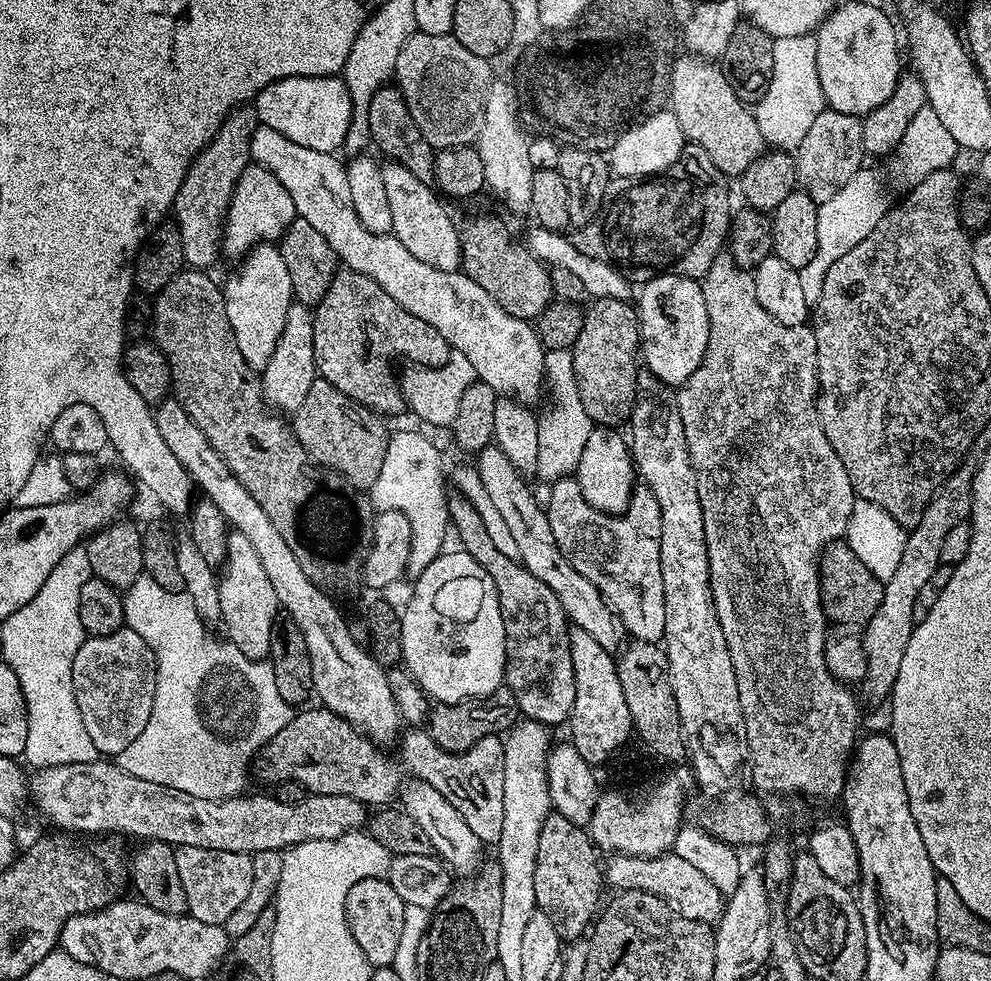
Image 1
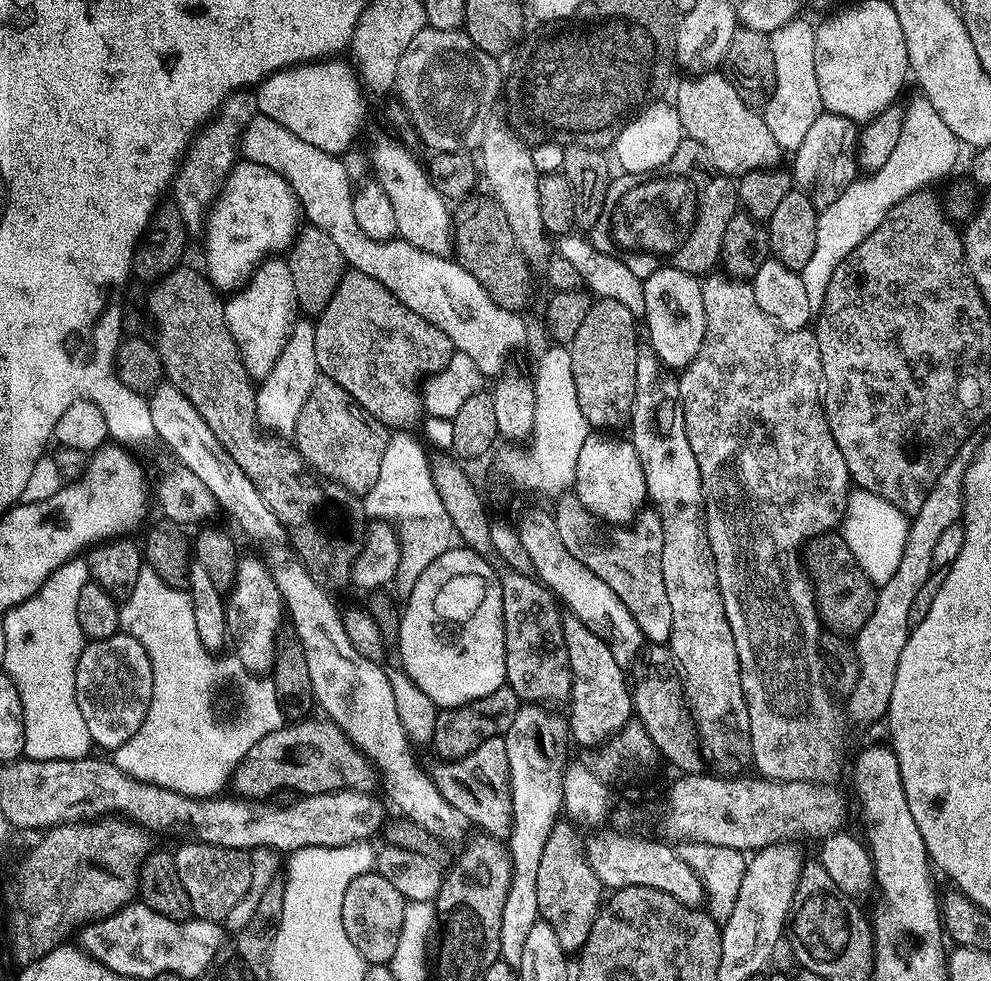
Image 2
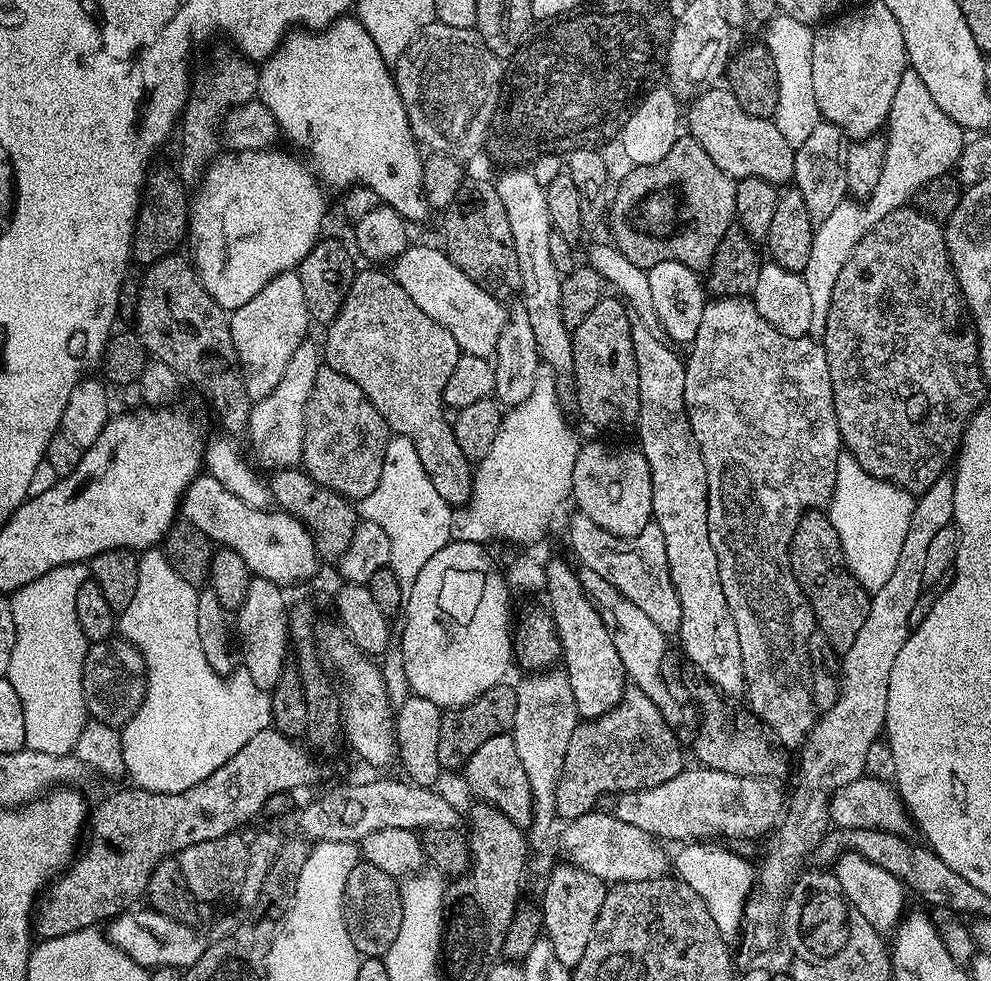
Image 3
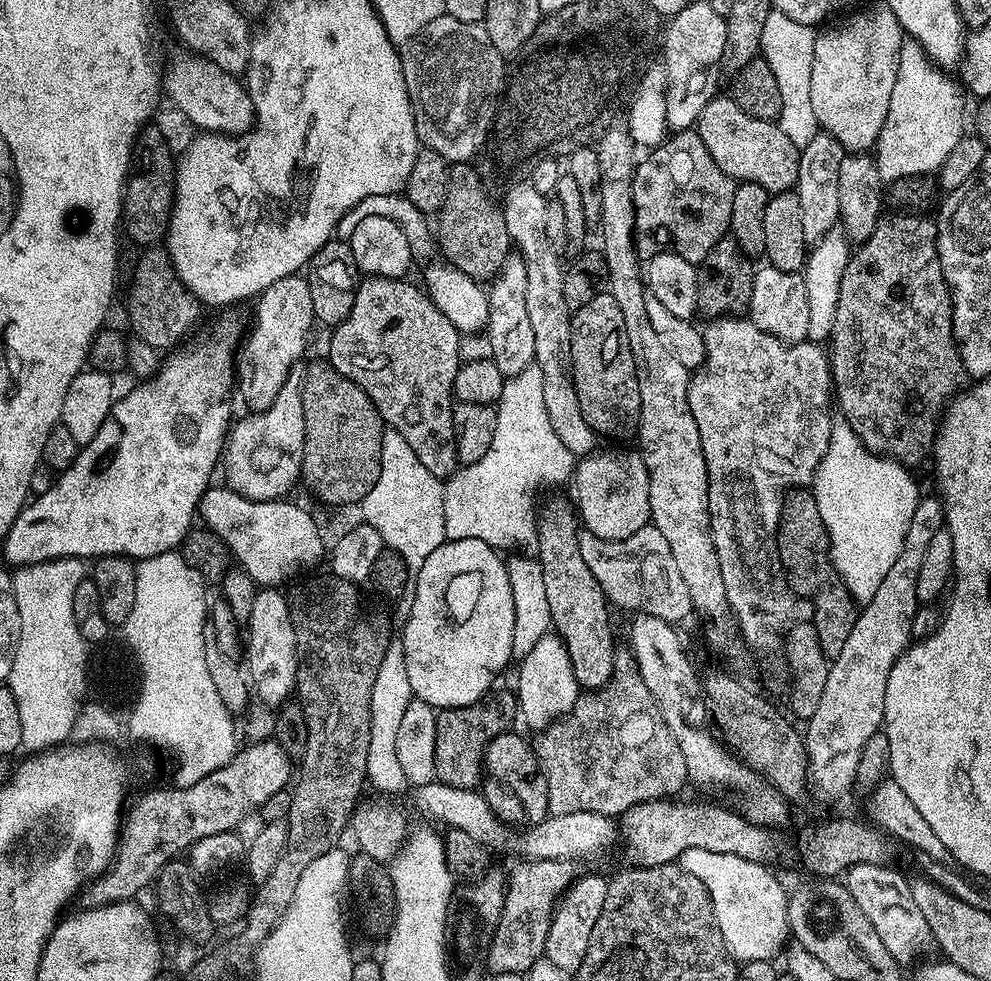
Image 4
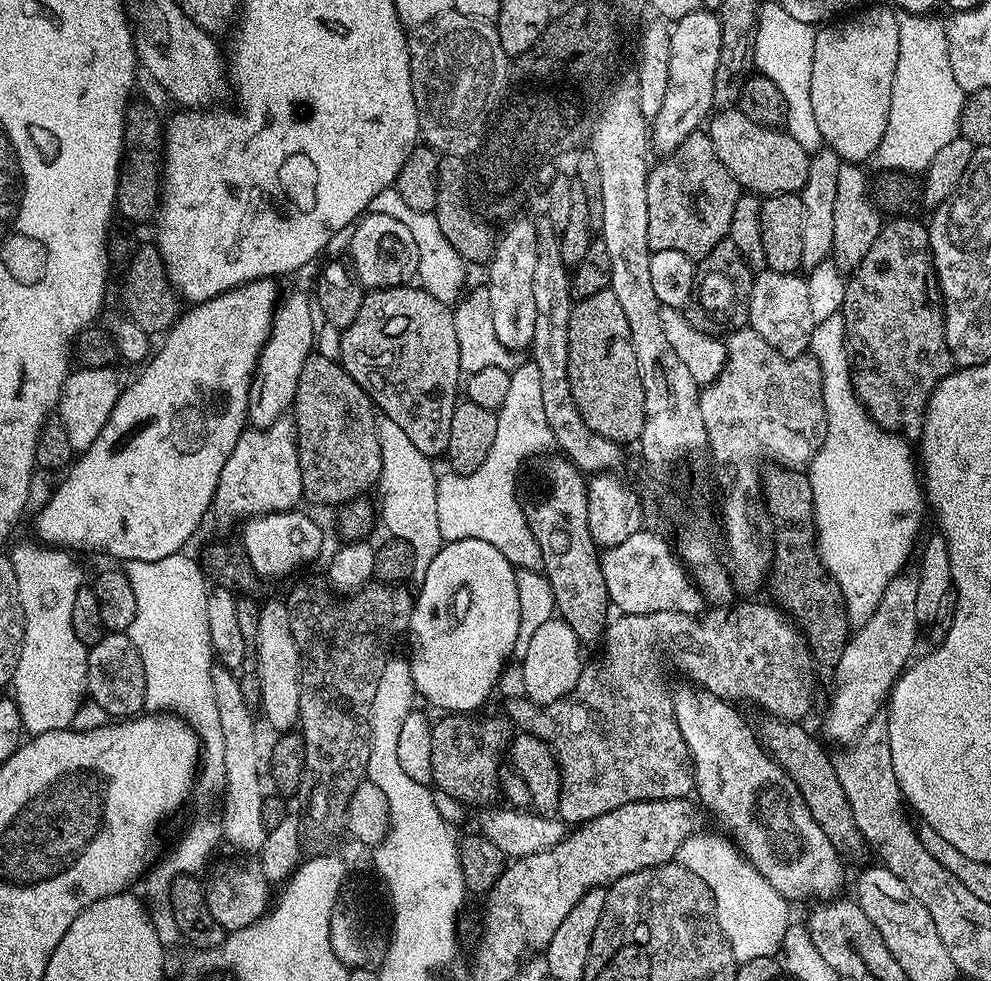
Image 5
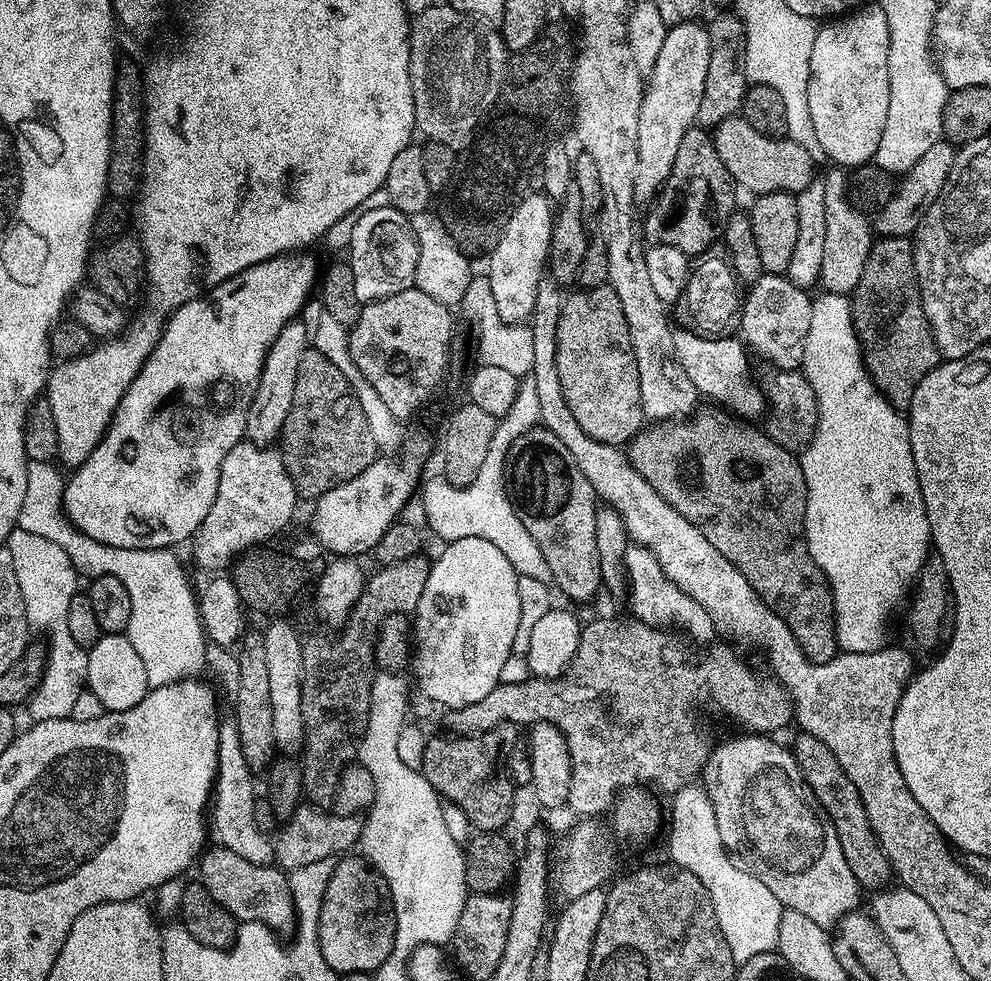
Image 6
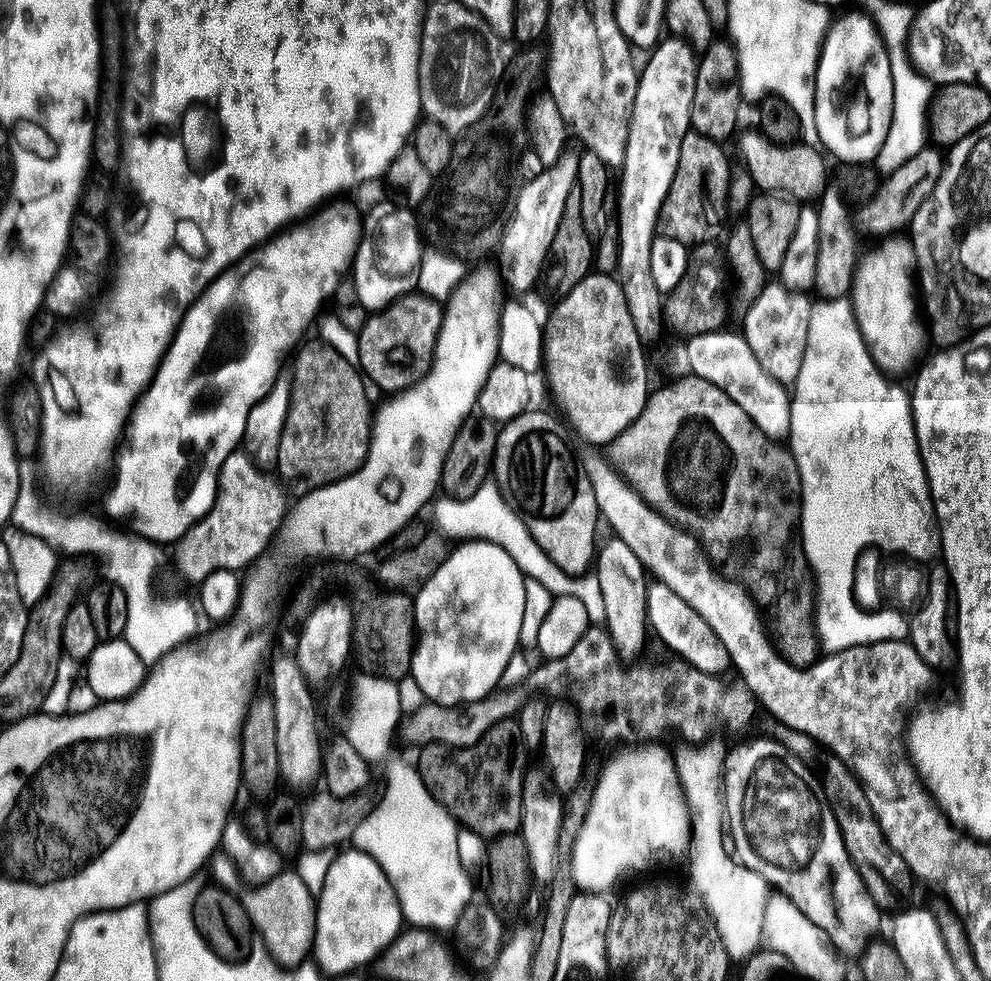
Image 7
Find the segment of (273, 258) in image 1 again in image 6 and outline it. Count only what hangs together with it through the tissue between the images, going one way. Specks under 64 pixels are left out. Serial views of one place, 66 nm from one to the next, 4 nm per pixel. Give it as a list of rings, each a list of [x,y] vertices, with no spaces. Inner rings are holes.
[[[297,318],[288,323],[278,334],[264,359],[256,395],[252,397],[250,410],[246,414],[244,434],[253,444],[272,446],[281,439],[284,423],[294,402],[294,382],[298,382],[298,366],[302,366],[302,354],[310,350],[310,328],[302,321],[303,319]]]

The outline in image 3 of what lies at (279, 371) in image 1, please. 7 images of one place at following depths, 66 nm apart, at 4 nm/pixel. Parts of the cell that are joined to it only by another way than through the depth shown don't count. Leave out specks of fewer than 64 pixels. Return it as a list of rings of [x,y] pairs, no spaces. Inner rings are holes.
[[[303,347],[294,350],[282,374],[282,382],[278,382],[271,394],[255,401],[248,410],[248,444],[252,447],[253,458],[267,470],[294,468],[304,458],[306,402],[310,398],[310,390],[314,390],[314,378],[318,378],[318,370],[322,366],[322,352],[316,347],[309,350],[308,356],[305,354]]]

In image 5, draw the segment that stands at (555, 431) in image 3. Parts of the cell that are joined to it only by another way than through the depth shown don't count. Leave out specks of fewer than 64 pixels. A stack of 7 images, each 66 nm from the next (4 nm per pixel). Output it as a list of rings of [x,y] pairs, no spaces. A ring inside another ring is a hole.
[[[520,362],[512,369],[510,391],[506,394],[506,402],[502,402],[496,412],[496,417],[496,437],[490,446],[490,454],[486,454],[486,462],[482,462],[478,470],[465,476],[451,470],[445,471],[445,476],[437,475],[441,538],[444,542],[490,542],[490,546],[494,546],[498,554],[506,557],[513,568],[538,572],[544,566],[542,550],[524,517],[524,509],[518,499],[518,484],[516,488],[516,475],[519,474],[520,467],[524,463],[527,465],[533,458],[543,457],[554,444],[550,422],[546,422],[546,410],[542,410],[542,381],[536,364]]]

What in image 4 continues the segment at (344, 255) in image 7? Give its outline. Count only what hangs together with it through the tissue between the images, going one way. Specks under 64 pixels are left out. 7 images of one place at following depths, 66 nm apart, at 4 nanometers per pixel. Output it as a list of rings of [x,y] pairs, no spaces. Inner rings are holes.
[[[220,316],[212,324],[212,329],[205,336],[197,335],[189,339],[186,346],[177,347],[169,351],[163,357],[159,365],[159,371],[151,379],[145,379],[137,383],[137,388],[132,388],[124,397],[117,399],[112,405],[112,411],[98,426],[98,434],[90,438],[88,444],[81,447],[78,458],[65,472],[59,473],[55,477],[56,481],[41,494],[40,497],[29,499],[24,505],[24,509],[14,518],[6,538],[2,542],[4,556],[9,565],[23,566],[26,564],[45,564],[48,560],[63,560],[65,558],[99,558],[101,556],[127,556],[133,561],[139,562],[157,556],[163,552],[171,552],[179,549],[183,545],[185,536],[193,531],[195,521],[198,516],[200,499],[204,497],[204,492],[213,483],[212,471],[217,471],[218,465],[222,460],[222,453],[226,447],[230,425],[233,423],[232,416],[232,396],[234,400],[234,365],[236,353],[242,343],[242,328],[240,332],[240,320],[236,316]]]

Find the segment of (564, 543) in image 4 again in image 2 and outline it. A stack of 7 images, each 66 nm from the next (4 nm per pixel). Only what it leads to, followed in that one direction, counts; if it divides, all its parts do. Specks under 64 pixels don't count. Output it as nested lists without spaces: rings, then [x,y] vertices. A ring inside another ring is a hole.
[[[565,615],[563,623],[569,670],[572,671],[572,713],[566,716],[570,736],[575,743],[577,740],[580,744],[599,746],[631,719],[634,705],[630,684],[624,681],[625,669],[614,662],[614,654],[605,640],[598,638],[598,634],[587,628],[576,615]]]

